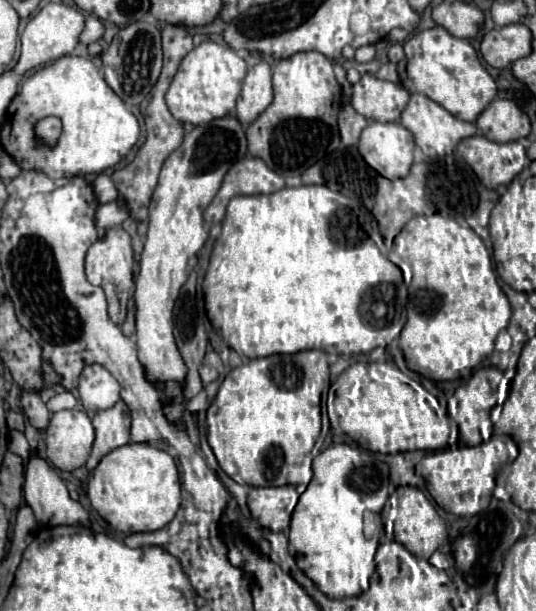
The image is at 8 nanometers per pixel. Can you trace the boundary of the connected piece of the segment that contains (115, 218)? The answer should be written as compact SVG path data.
M117 199L111 203L99 205L97 215L95 215L95 223L99 229L111 229L111 227L121 225L127 217L129 217L129 209L127 209L125 201Z

